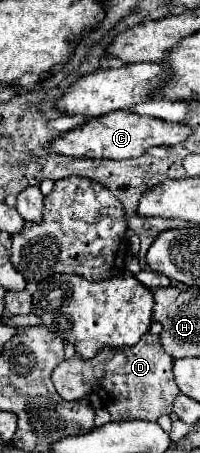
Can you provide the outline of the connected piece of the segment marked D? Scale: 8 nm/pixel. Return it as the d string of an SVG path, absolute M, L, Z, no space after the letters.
M145 333L137 345L123 347L117 353L105 347L89 361L79 359L79 355L61 361L53 371L53 381L57 393L65 401L81 399L91 391L111 399L117 405L107 407L111 413L111 421L127 421L127 419L157 421L159 415L171 413L171 401L179 395L179 387L175 385L171 367L173 359L167 357L167 353L163 353L159 337Z

